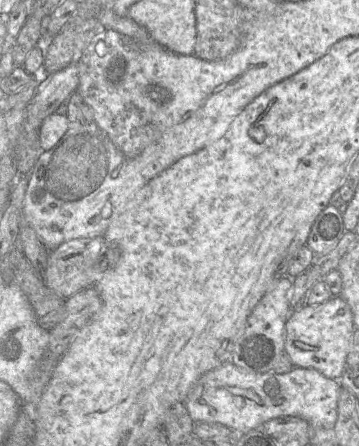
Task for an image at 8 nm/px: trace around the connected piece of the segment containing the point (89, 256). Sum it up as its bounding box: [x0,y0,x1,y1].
[43,235,111,299]

